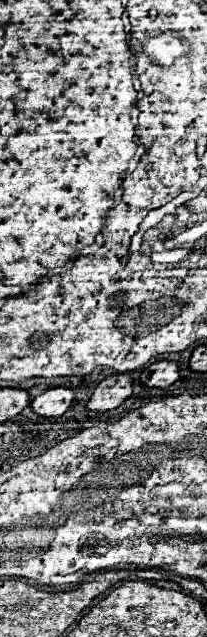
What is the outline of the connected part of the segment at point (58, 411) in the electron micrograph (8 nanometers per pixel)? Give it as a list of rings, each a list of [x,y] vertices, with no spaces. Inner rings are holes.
[[[49,388],[43,394],[39,394],[33,402],[31,408],[39,416],[63,416],[71,402],[75,400],[75,392],[71,388]]]

